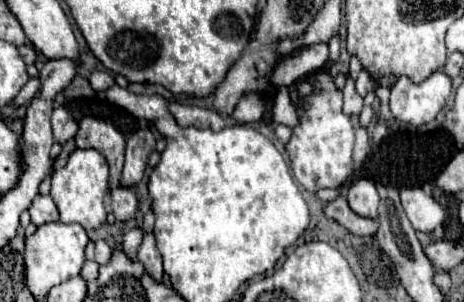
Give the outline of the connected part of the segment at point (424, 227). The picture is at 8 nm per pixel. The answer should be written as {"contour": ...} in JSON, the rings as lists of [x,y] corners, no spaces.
{"contour":[[[426,183],[424,186],[413,186],[410,189],[406,187],[400,191],[400,199],[402,199],[402,207],[404,207],[412,227],[422,233],[432,233],[436,227],[440,227],[444,223],[446,211],[432,197],[431,191],[427,193],[422,189],[432,189],[432,184]]]}

